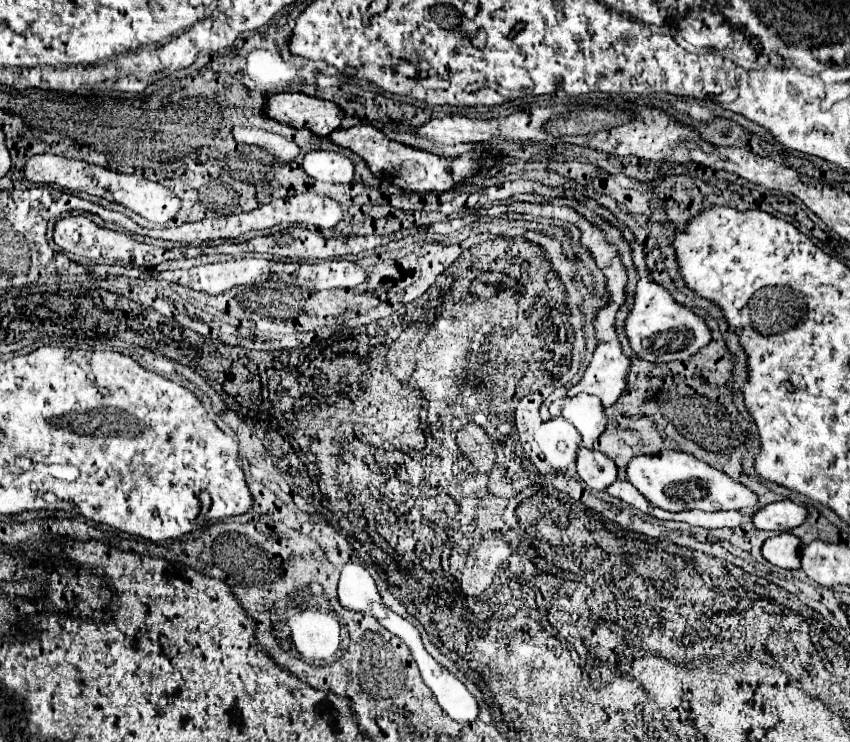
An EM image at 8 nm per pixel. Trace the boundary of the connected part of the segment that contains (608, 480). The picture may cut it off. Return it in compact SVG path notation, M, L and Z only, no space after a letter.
M580 448L578 450L578 474L592 490L606 490L618 478L618 468L614 460L608 460L602 452Z

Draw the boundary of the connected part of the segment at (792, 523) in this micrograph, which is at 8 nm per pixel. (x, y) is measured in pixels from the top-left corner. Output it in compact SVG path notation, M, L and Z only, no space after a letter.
M782 500L782 502L772 502L760 512L754 514L752 522L760 530L778 530L778 532L788 532L800 524L804 524L808 518L808 510L800 504L794 504L792 500Z

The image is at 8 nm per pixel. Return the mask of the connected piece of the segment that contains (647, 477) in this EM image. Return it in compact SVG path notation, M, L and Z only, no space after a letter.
M664 450L658 454L636 456L628 464L628 480L656 506L682 512L682 510L702 510L702 512L718 512L718 510L742 510L758 504L758 496L734 480L726 472L712 468L710 464L694 458L692 454L680 450Z

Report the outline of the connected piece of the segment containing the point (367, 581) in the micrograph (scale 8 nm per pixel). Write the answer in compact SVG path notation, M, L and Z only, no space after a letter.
M346 564L340 570L338 600L348 610L360 610L376 616L376 610L384 608L382 596L374 578L358 564Z

